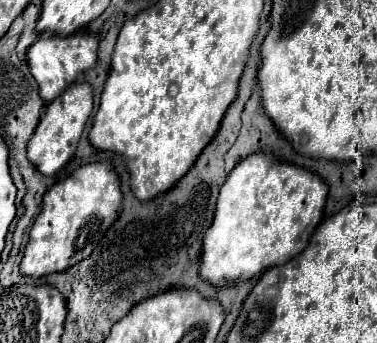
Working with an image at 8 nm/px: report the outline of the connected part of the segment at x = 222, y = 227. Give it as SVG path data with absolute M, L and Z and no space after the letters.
M267 153L249 155L229 173L227 181L221 187L213 223L203 237L199 275L213 287L219 287L237 281L249 281L251 277L267 271L269 267L287 263L291 257L299 255L303 247L307 247L309 235L321 221L325 199L327 199L327 185L315 173L303 167L279 163Z

